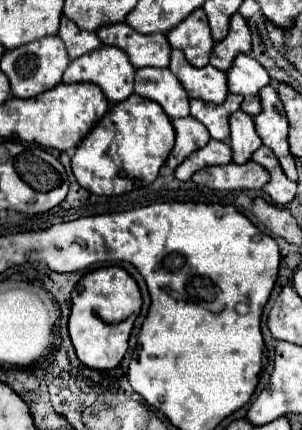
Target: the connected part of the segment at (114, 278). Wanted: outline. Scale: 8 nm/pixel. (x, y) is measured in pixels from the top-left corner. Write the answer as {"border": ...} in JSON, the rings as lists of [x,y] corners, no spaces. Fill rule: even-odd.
{"border":[[[119,266],[97,268],[81,280],[81,290],[73,292],[69,334],[77,350],[77,358],[95,370],[115,368],[125,352],[133,322],[141,310],[141,292],[137,282]]]}

